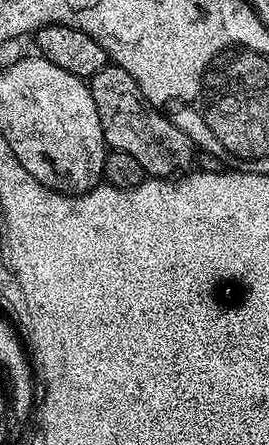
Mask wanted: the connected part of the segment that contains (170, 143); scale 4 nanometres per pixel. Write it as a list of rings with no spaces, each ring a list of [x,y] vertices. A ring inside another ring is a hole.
[[[107,65],[88,80],[88,85],[91,97],[95,101],[95,109],[99,109],[99,121],[103,125],[105,146],[109,151],[127,153],[130,157],[135,157],[135,161],[139,161],[139,165],[143,165],[146,176],[154,179],[167,179],[178,173],[188,172],[194,166],[192,163],[195,148],[193,142],[187,137],[187,133],[183,133],[183,129],[175,126],[162,111],[149,106],[135,77],[131,77],[131,73],[127,73],[122,67],[116,65]]]

